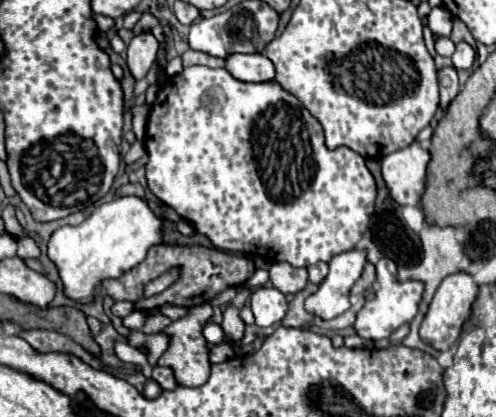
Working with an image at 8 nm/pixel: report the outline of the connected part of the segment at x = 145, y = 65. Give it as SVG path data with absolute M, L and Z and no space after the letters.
M141 32L133 36L131 44L127 46L127 66L137 80L143 78L147 70L153 66L157 58L157 48L159 48L159 42L151 32Z

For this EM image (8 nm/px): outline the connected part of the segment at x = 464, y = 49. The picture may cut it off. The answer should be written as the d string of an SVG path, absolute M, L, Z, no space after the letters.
M459 42L455 46L455 52L453 52L451 60L453 60L453 66L457 70L461 70L461 68L469 70L473 66L473 60L475 60L475 50L467 42Z

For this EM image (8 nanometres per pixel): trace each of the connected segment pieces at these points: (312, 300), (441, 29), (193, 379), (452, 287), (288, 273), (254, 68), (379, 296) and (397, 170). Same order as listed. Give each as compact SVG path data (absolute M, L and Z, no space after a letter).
M357 248L333 256L329 262L329 274L319 284L319 290L305 300L305 308L323 320L343 314L351 306L349 290L361 276L365 262L367 252Z
M437 6L429 12L427 16L427 24L431 28L431 32L437 36L437 38L447 38L451 34L451 28L453 28L453 16L447 8L443 6Z
M211 304L193 306L193 308L189 308L189 312L183 318L171 322L171 326L165 328L165 332L171 336L171 344L169 344L167 352L159 358L157 364L159 366L171 366L173 372L175 372L175 380L181 386L201 386L209 378L211 362L209 362L207 340L203 338L203 326L209 322L211 316L213 316Z
M457 272L457 274L447 276L441 282L441 286L437 288L437 292L429 304L429 312L425 314L425 320L421 322L421 328L419 328L421 340L425 340L429 346L433 346L439 352L449 350L459 340L463 322L471 316L471 304L475 302L477 292L479 292L479 286L473 282L473 278L469 274Z
M272 262L269 280L273 288L281 290L283 294L297 294L307 284L307 268L293 268L287 262Z
M259 52L253 54L233 54L225 58L225 68L231 76L243 82L267 82L275 78L273 62Z
M381 258L377 264L377 284L375 284L375 298L367 300L365 306L361 308L361 312L357 314L357 322L355 322L355 332L365 338L365 340L381 340L381 338L389 338L391 332L395 332L399 326L409 324L415 314L417 314L417 306L421 302L421 294L423 294L423 284L421 282L399 282L397 276L397 266L391 258Z
M417 142L391 152L381 160L383 178L391 192L391 198L399 206L417 206L425 190L425 170L429 164L429 152Z

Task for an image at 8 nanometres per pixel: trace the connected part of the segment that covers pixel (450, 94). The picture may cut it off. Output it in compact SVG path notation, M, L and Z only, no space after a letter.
M453 66L439 70L439 90L441 90L441 108L445 110L451 104L451 100L459 94L457 70Z

